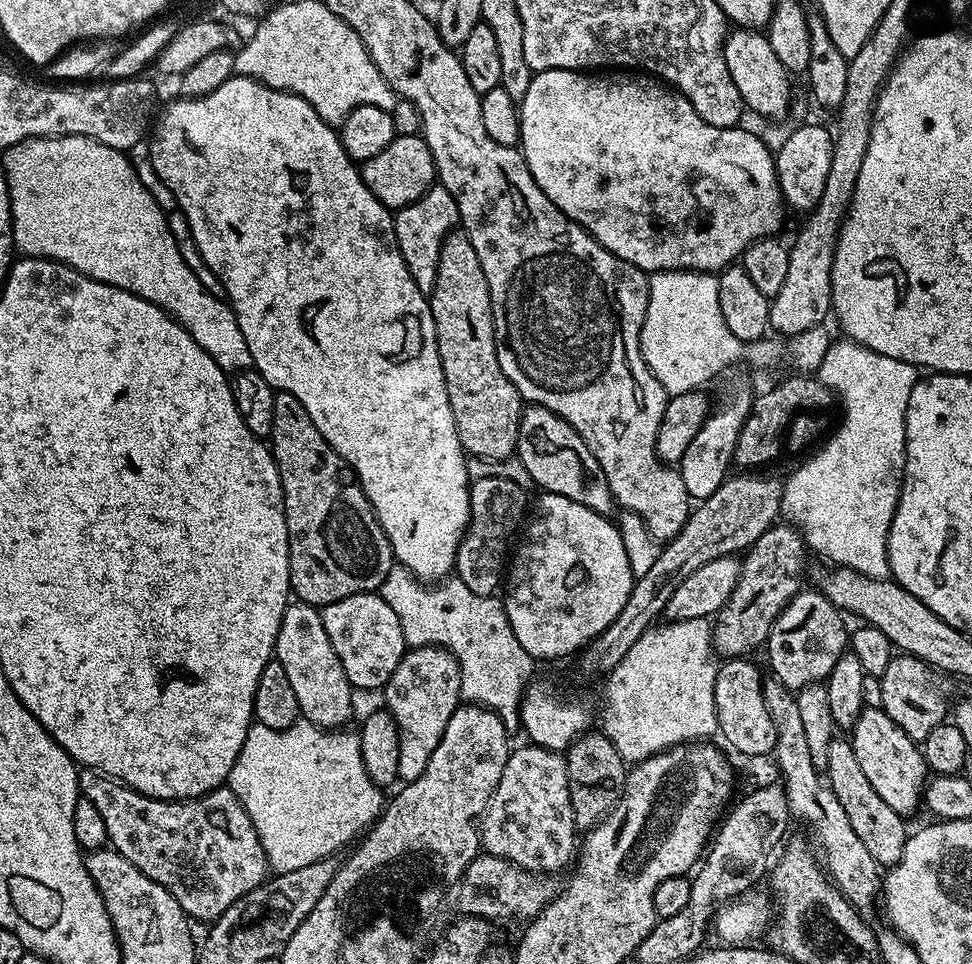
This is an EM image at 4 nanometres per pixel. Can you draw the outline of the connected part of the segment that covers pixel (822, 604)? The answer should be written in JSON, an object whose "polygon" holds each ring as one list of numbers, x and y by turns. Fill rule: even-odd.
{"polygon":[[801,590,778,614,768,635,766,653,771,675,782,681,789,690,799,690,824,682,834,664,845,654,850,644,850,632,844,629,845,617,818,590]]}

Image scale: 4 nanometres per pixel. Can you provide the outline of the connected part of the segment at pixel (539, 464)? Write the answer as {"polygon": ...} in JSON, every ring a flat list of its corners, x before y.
{"polygon":[[528,404,521,407,516,439,515,459,530,474,532,484,540,487,541,493,562,494,570,502,578,502,599,516,613,515,612,491,586,442,558,414,546,410,541,404]]}

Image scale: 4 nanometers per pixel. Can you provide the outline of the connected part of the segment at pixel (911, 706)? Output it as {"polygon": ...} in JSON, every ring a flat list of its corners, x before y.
{"polygon":[[907,654,893,655,890,666,886,666,886,670,878,679,882,686,882,708,884,713,889,716,896,725,902,730,906,730,909,738,917,742,923,742,926,734,930,734,930,730,934,726,945,723,947,714,950,712,950,704,948,708,948,700,940,693,940,688,936,685,933,669,929,668,923,660,919,660,917,656,909,656]]}

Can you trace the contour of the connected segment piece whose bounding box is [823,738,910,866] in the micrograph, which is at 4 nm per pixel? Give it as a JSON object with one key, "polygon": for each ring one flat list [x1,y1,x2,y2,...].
{"polygon":[[833,738,830,742,830,750,826,750,826,766,823,771,826,773,826,783,832,789,834,798,842,802,842,810,846,810,846,818,850,818,850,826,854,826,854,834,870,850,870,858,874,858,881,866,897,864,902,858,904,844,910,835,909,829,904,829,905,817,899,816,882,797,870,786,858,758,854,755,851,739]]}

